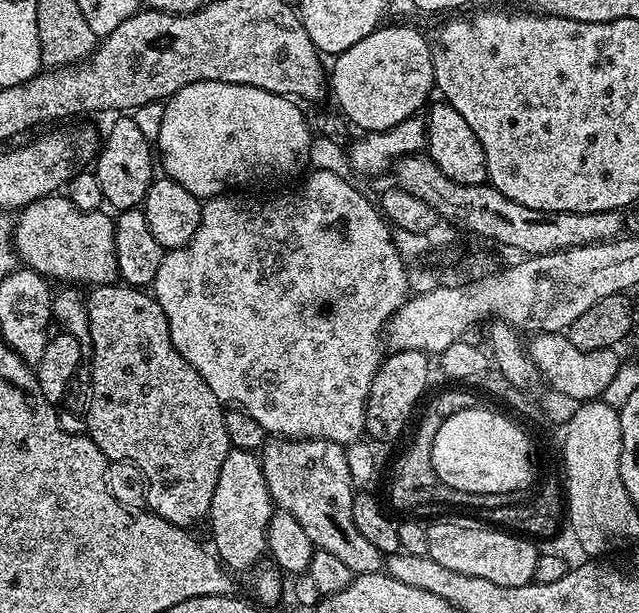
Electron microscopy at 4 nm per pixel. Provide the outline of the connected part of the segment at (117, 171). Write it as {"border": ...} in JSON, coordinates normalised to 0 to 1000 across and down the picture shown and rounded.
{"border":[[[183,191],[172,204],[171,215],[166,220],[163,215],[149,261],[149,284],[155,289],[164,331],[177,336],[178,346],[221,338],[243,290],[243,246],[236,238],[235,222],[232,227],[225,210],[202,192],[208,191]]]}

